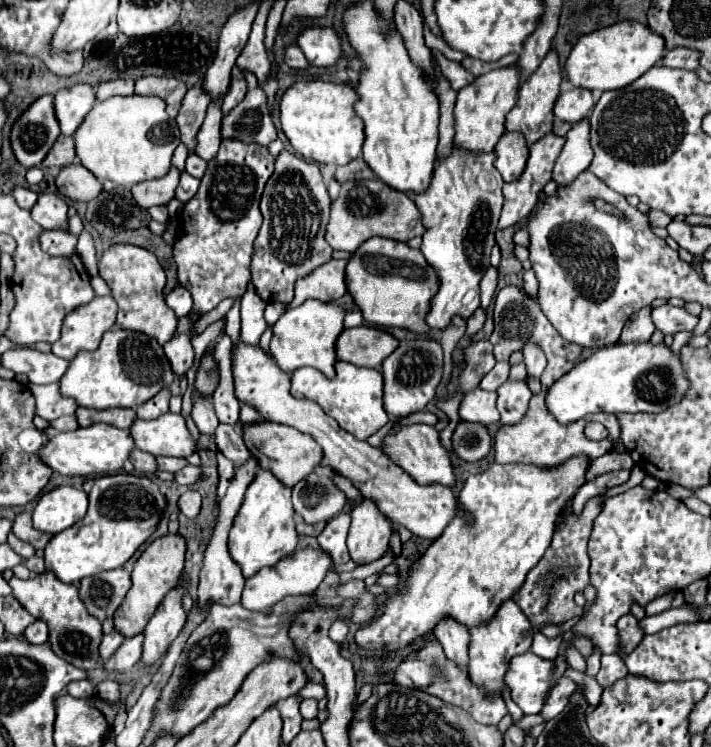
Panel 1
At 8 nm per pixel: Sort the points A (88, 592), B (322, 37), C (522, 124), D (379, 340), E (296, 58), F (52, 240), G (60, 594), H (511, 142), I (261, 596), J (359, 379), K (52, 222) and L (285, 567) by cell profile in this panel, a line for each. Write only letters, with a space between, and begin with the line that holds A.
A
B
C
D
E
F
G
H
I L
J
K

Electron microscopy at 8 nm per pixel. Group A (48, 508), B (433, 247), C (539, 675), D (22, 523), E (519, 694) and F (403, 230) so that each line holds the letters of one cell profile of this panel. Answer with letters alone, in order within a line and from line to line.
A
B
C E
D
F

